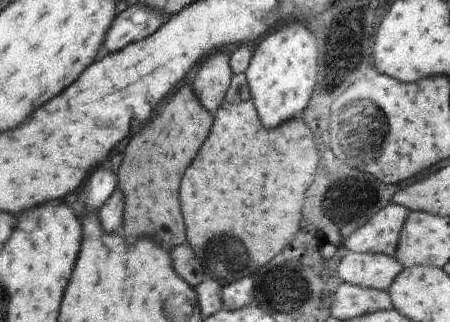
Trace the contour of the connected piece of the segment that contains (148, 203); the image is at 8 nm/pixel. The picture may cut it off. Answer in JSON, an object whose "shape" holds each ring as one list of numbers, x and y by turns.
{"shape":[[184,84,151,123,129,139,117,173,119,189,125,193,123,233,127,243,133,243,139,235,151,235,151,239,161,241,165,249,173,249,187,239,179,207,179,181,187,165,195,159,203,139,207,139,213,119,199,103,192,86]]}

